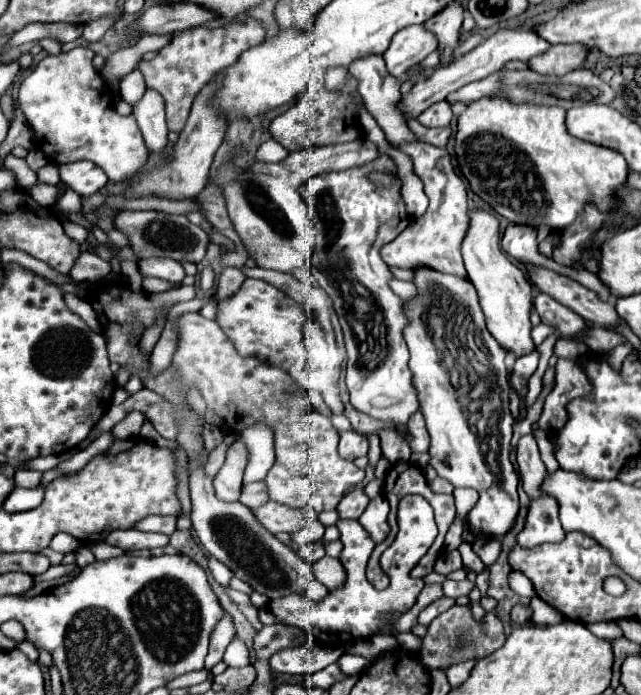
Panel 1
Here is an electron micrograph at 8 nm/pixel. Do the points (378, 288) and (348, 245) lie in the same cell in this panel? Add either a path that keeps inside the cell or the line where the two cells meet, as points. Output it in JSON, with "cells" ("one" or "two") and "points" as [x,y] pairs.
{"cells":"one","points":[[359,270]]}

